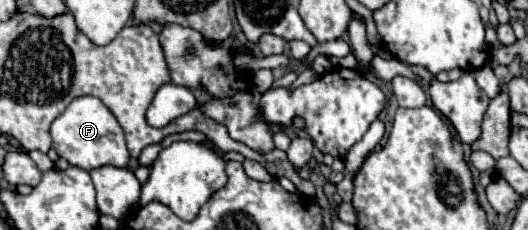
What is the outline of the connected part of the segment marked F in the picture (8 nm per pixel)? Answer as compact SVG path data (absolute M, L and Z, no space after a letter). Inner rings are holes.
M81 96L75 98L65 112L53 120L51 124L53 148L61 158L69 164L79 166L83 170L93 170L105 164L125 168L129 164L129 150L125 146L125 134L111 114L111 110L95 96Z

